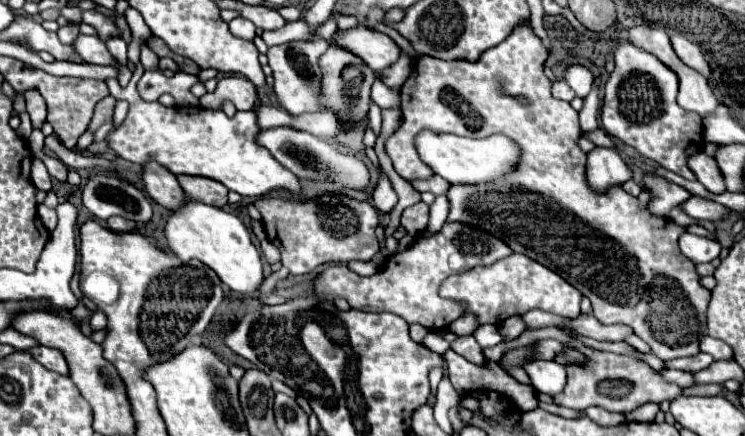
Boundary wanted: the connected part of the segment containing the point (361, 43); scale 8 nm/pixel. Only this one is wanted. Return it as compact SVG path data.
M351 28L349 34L335 34L333 40L337 40L337 44L347 48L349 52L361 56L375 72L389 68L401 56L401 48L397 46L397 42L377 30Z

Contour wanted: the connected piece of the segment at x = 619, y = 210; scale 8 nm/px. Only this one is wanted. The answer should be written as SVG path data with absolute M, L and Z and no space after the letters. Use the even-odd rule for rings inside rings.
M529 20L517 24L513 28L513 32L495 48L489 48L485 50L479 60L475 62L467 62L467 60L439 60L439 58L431 58L431 56L421 56L417 62L415 62L415 68L411 72L411 76L407 78L407 82L403 84L401 88L401 110L403 110L403 120L401 120L401 128L385 142L385 150L389 148L397 148L397 150L407 150L407 144L415 144L415 138L417 134L427 128L427 130L433 130L437 134L457 134L457 136L469 136L469 138L485 138L489 134L505 134L509 138L513 138L521 150L523 150L523 160L521 160L521 166L515 174L509 174L509 178L503 178L499 182L493 182L493 184L483 184L483 186L451 186L447 190L449 194L449 202L451 202L451 212L449 212L449 220L457 220L457 222L469 222L473 224L475 228L481 228L481 230L487 230L491 234L497 234L497 238L503 238L505 242L509 242L509 246L519 252L519 254L527 254L529 258L541 262L543 266L551 268L553 272L561 274L561 278L565 278L571 286L575 286L583 296L587 296L591 300L591 306L593 306L593 316L603 322L603 324L627 324L635 330L635 334L645 340L653 354L661 360L673 360L673 358L685 358L685 356L697 356L699 354L699 340L705 336L705 330L707 330L707 306L709 306L709 298L711 298L711 292L707 288L703 288L699 284L699 276L695 272L695 264L685 258L679 250L679 236L685 232L683 226L677 226L671 218L659 218L659 216L653 216L649 214L645 208L639 210L639 202L637 198L629 196L621 186L611 186L607 192L595 192L587 178L585 178L585 152L579 150L577 146L577 138L581 134L581 128L579 128L579 118L577 118L577 112L571 108L569 102L563 102L563 100L555 100L551 96L551 82L549 78L543 74L543 62L547 60L547 48L543 44L543 40L535 34L533 26ZM515 96L527 96L529 98L529 104L523 106L519 104L519 100Z

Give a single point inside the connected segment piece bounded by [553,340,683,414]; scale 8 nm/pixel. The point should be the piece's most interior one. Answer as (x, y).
(636, 384)

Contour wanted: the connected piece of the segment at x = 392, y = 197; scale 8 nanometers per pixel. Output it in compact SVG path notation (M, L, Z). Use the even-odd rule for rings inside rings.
M379 170L379 180L373 190L373 206L381 212L389 212L395 204L397 204L397 194L393 190L393 184L389 176L383 170Z

